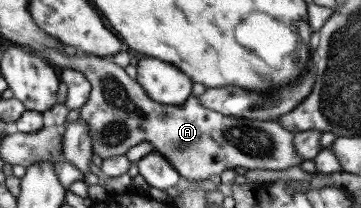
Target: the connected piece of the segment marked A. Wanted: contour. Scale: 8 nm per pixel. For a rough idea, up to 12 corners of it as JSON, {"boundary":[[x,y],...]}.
{"boundary":[[28,51],[79,72],[101,160],[149,142],[177,174],[303,160],[277,120],[160,105],[111,59]]}

